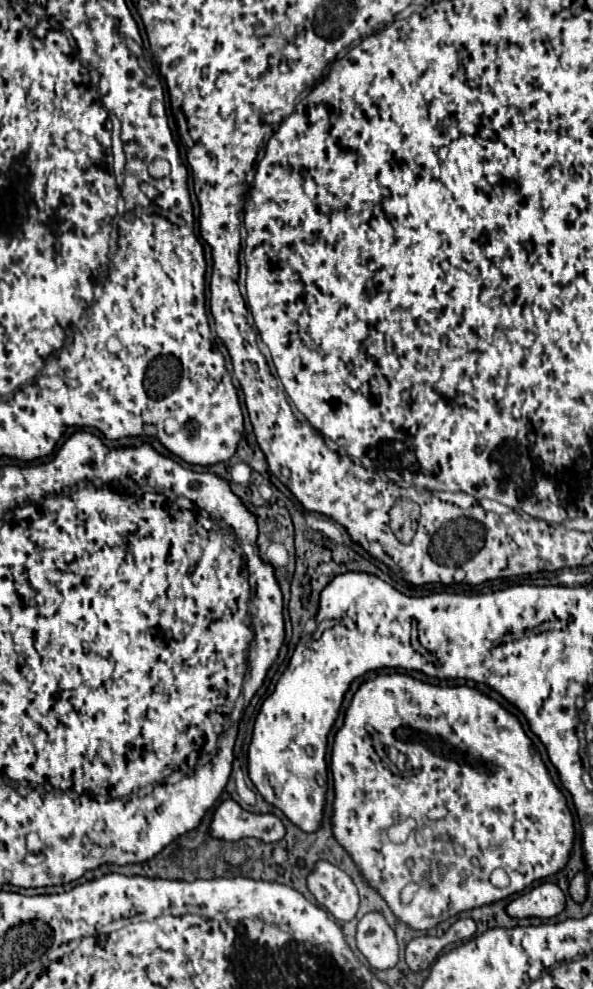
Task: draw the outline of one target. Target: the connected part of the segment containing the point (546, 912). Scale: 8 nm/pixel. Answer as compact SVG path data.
M543 883L509 903L507 913L517 919L557 917L565 909L565 893L555 883Z

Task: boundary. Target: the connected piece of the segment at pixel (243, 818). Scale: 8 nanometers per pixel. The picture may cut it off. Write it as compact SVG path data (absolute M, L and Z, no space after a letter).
M223 801L211 819L209 835L225 841L239 841L243 837L255 837L263 843L275 843L285 837L285 825L275 815L257 815L239 807L235 801Z

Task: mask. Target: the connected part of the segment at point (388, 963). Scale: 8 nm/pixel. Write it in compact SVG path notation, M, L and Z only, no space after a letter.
M367 913L357 923L357 949L365 955L373 969L385 971L397 965L399 947L393 929L381 913Z

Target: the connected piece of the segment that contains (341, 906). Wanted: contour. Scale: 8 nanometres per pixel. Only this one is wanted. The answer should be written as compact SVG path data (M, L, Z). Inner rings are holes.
M318 861L307 877L307 887L319 905L335 919L349 921L359 907L357 887L349 875L328 861ZM313 872L318 872L313 875Z

